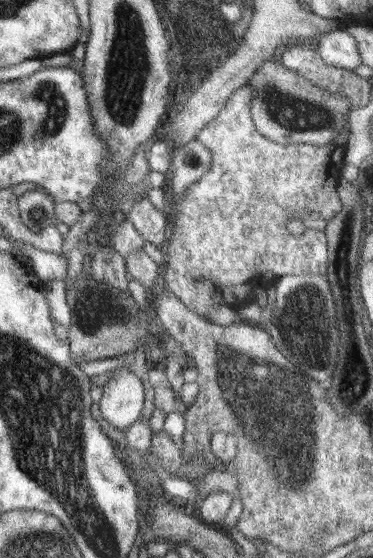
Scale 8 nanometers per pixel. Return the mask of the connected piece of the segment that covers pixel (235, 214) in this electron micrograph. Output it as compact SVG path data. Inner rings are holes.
M244 88L236 90L229 96L226 104L220 110L220 113L210 122L205 125L198 133L197 140L201 141L213 155L213 160L210 169L203 174L202 179L199 179L197 183L193 183L186 191L185 197L177 203L173 203L174 207L177 205L178 220L176 220L176 231L173 232L174 238L170 240L170 244L166 244L164 253L168 252L168 261L164 261L162 266L162 279L161 283L174 294L182 303L185 303L192 311L199 312L199 315L207 316L205 312L216 311L217 304L228 304L230 307L237 309L244 308L246 304L254 302L253 289L260 286L267 289L270 286L275 285L275 281L283 275L302 276L309 273L326 273L327 261L328 261L328 246L327 237L325 232L321 230L312 230L307 228L300 236L294 236L286 229L286 224L290 221L290 217L293 215L299 217L300 215L311 214L322 219L332 219L335 215L338 215L342 211L342 203L339 199L339 195L336 192L335 187L329 187L328 177L330 177L330 165L332 165L332 155L336 151L346 151L347 139L351 132L344 130L341 134L335 135L331 143L327 143L323 146L317 146L312 144L279 144L265 138L257 129L253 123L251 116L251 101L252 93L249 93Z

